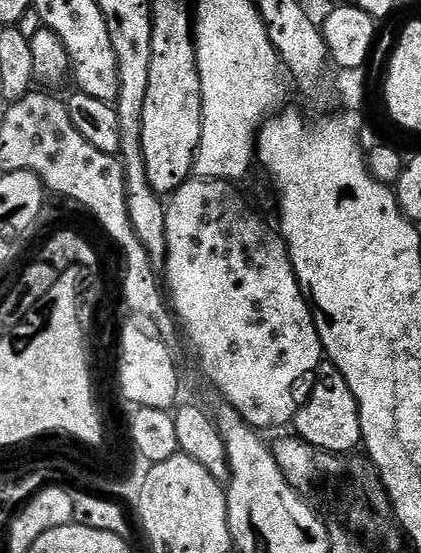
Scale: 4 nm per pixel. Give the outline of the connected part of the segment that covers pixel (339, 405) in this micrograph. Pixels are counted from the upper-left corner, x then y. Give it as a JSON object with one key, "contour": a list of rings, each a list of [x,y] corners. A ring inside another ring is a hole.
{"contour":[[[323,361],[316,371],[318,383],[310,390],[306,403],[299,405],[294,411],[292,430],[297,437],[318,450],[328,454],[346,456],[349,450],[362,446],[362,429],[356,396],[352,396],[352,388],[340,376],[338,369],[330,361]]]}

